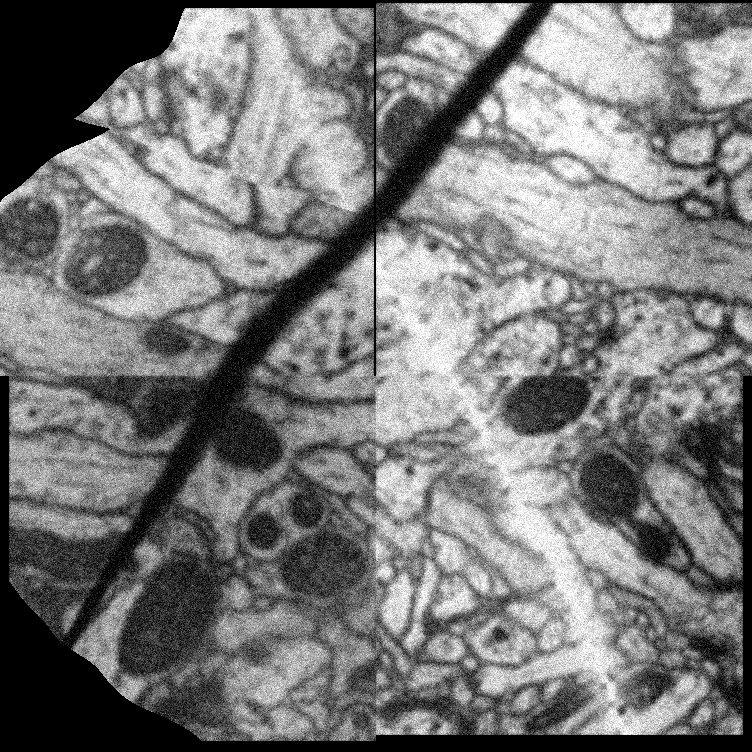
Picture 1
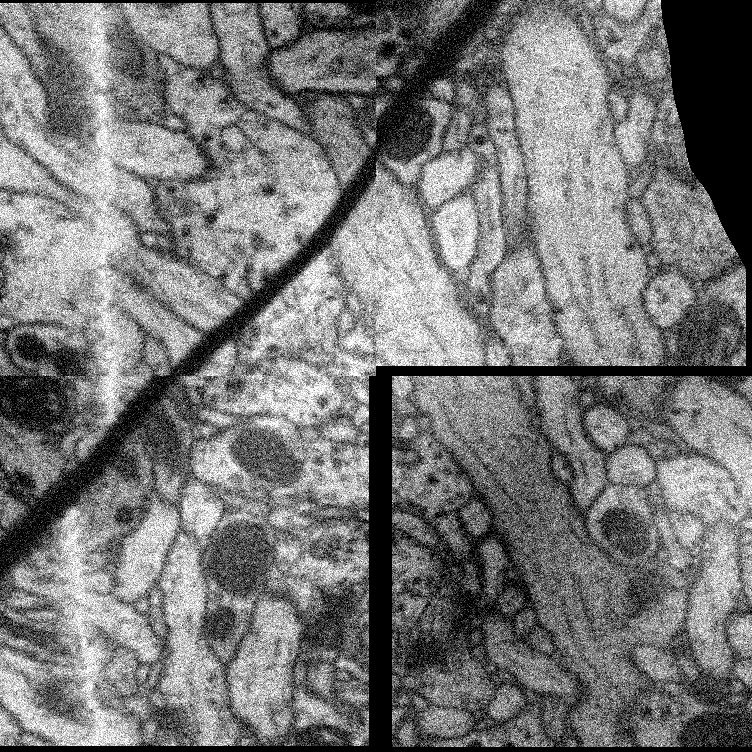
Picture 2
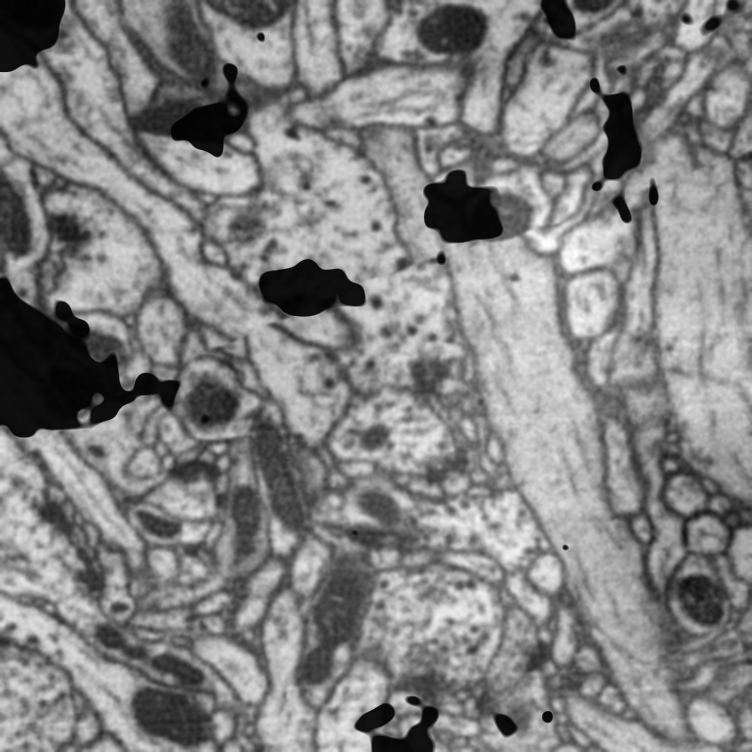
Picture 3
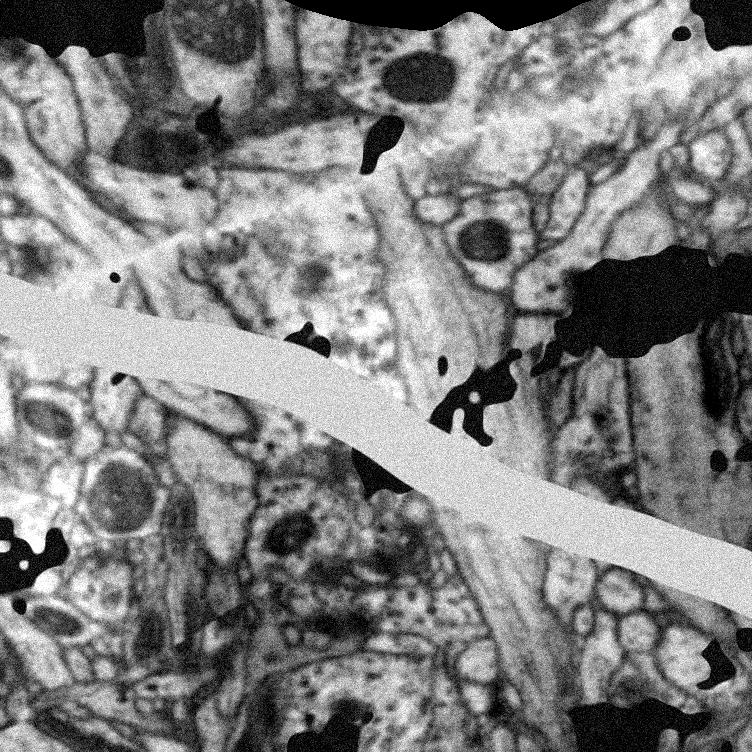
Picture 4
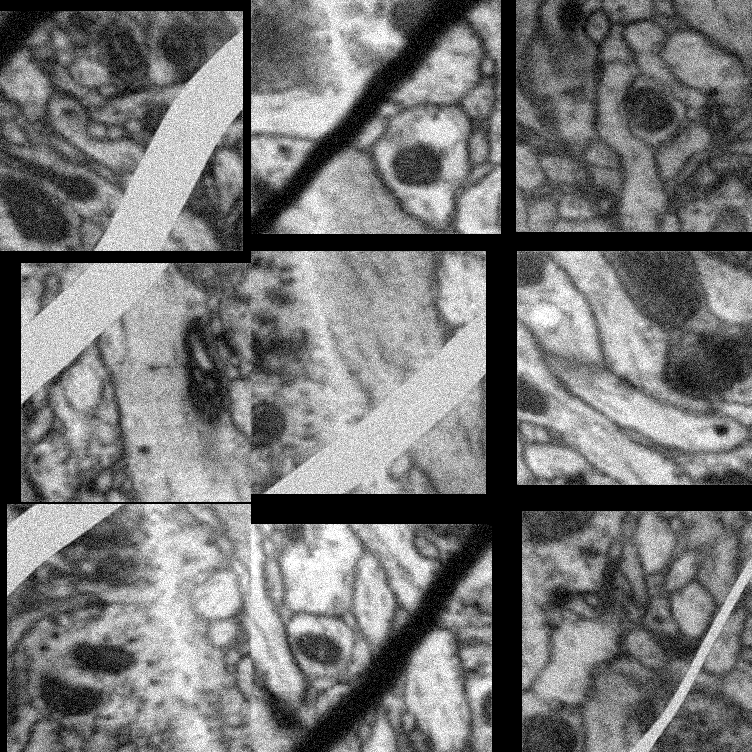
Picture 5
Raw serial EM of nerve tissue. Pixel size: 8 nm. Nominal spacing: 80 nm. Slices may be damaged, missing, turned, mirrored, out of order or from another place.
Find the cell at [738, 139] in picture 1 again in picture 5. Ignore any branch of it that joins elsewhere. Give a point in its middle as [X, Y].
[643, 36]

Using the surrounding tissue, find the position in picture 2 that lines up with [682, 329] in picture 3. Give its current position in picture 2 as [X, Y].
[558, 257]

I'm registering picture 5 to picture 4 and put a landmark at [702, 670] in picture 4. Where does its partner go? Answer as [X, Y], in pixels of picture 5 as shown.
[721, 70]

